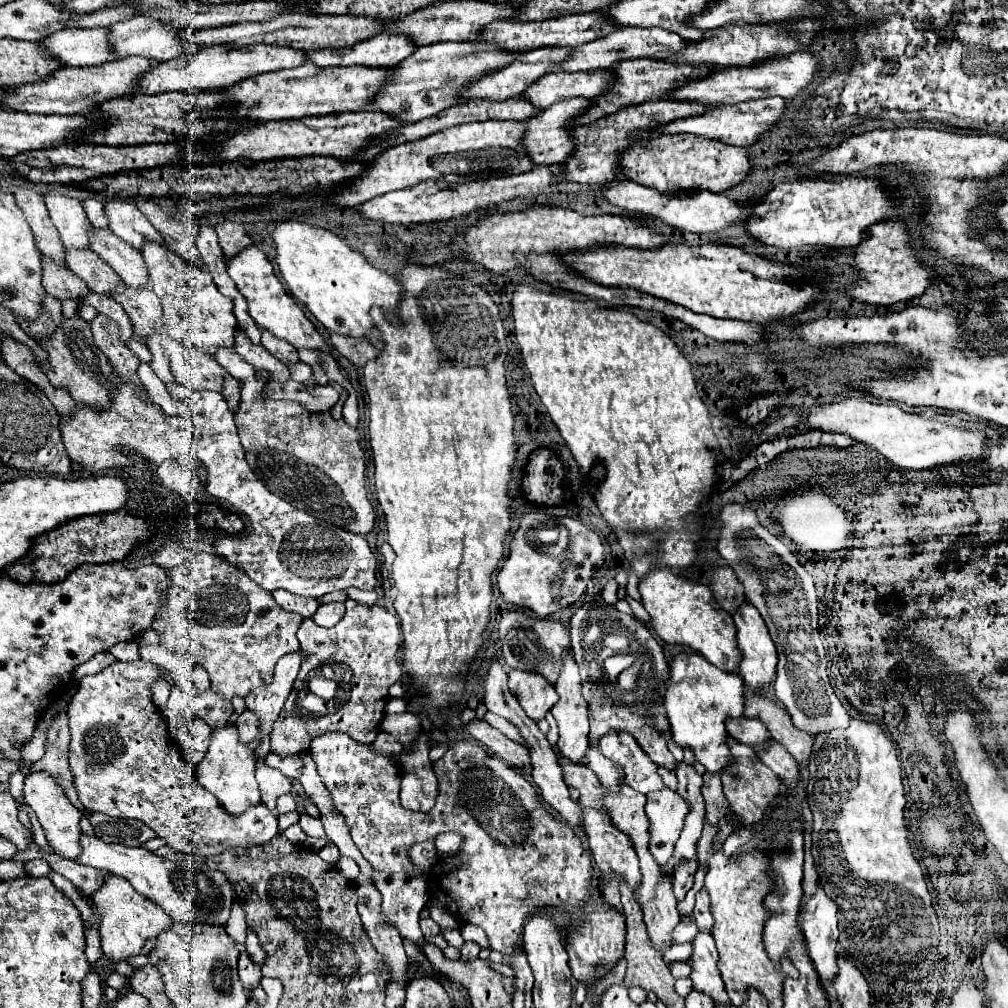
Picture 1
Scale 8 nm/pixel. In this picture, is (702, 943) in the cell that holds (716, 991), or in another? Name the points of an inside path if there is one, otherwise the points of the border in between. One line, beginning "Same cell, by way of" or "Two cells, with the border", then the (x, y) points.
Same cell, by way of (705, 978), (707, 964)

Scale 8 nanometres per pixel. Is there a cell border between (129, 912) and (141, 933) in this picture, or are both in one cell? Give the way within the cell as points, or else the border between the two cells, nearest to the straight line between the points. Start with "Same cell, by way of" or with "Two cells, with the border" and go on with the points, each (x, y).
Same cell, by way of (137, 921)

